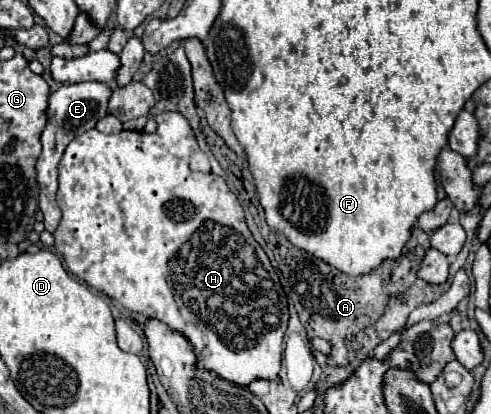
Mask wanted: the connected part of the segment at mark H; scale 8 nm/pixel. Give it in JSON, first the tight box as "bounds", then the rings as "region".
{"bounds":[54,111,288,387],"region":[[[172,111],[158,115],[158,127],[154,133],[122,131],[116,135],[106,135],[106,133],[100,133],[98,129],[90,129],[88,133],[76,137],[66,147],[62,161],[58,165],[60,187],[58,187],[56,201],[62,209],[62,221],[60,221],[58,229],[54,231],[54,239],[56,239],[54,247],[64,257],[70,273],[74,273],[78,279],[82,279],[90,287],[102,291],[104,295],[116,299],[126,309],[144,313],[146,317],[160,319],[162,323],[170,325],[178,333],[182,333],[194,345],[196,359],[198,359],[196,365],[200,369],[214,371],[218,377],[222,377],[234,385],[240,385],[240,387],[246,387],[256,379],[272,381],[278,377],[278,371],[280,371],[280,355],[282,355],[282,347],[284,347],[284,333],[288,327],[286,293],[282,291],[278,275],[272,269],[264,249],[256,243],[256,239],[248,231],[246,221],[244,221],[244,211],[242,211],[236,195],[228,189],[226,181],[218,175],[212,175],[212,173],[198,173],[196,175],[194,171],[190,171],[188,157],[196,147],[198,147],[198,143],[192,135],[192,129],[188,127],[188,121],[180,113],[172,113]]]}

